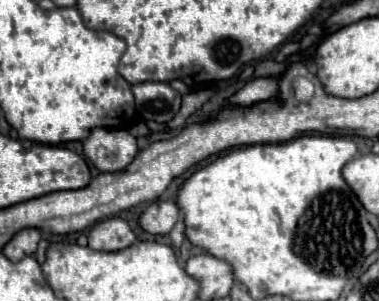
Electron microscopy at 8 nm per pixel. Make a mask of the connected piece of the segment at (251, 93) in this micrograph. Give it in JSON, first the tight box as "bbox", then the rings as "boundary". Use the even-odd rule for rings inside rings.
{"bbox":[231,79,277,105],"boundary":[[[255,79],[247,83],[237,95],[233,95],[231,103],[237,105],[253,105],[257,101],[265,101],[277,95],[277,79]]]}

